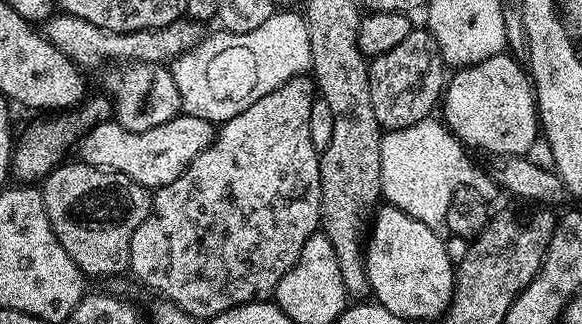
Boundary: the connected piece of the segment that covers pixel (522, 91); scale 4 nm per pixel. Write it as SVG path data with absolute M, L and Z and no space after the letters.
M499 54L492 58L484 58L478 64L470 64L466 68L457 69L449 77L440 101L440 113L451 128L453 139L458 140L467 149L479 148L482 152L491 152L499 158L513 156L525 157L533 146L534 139L539 139L540 125L538 110L534 99L534 87L527 71L514 56Z

